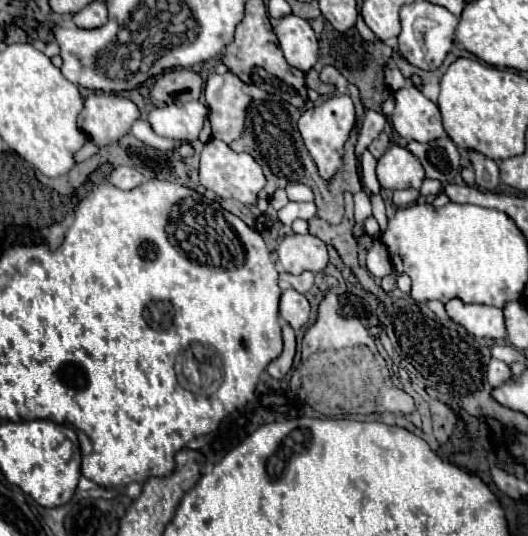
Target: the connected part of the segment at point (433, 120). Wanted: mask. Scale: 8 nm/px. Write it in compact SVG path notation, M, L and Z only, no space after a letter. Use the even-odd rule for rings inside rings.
M406 84L400 90L394 90L394 112L392 126L404 140L430 142L444 134L440 110L430 102L416 86Z

